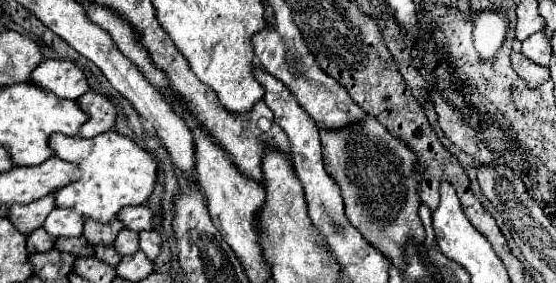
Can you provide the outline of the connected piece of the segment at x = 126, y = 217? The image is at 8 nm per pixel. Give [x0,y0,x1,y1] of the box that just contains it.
[117,205,153,231]

